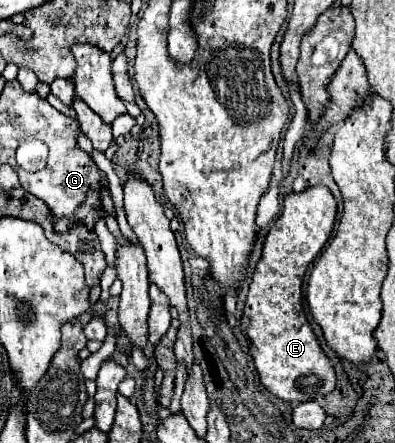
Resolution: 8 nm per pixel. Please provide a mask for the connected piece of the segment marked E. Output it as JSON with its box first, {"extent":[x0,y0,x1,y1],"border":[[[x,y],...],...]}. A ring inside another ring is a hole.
{"extent":[241,186,337,402],"border":[[[325,186],[287,194],[283,212],[265,238],[263,256],[257,262],[249,284],[241,330],[249,340],[249,352],[261,384],[285,402],[309,402],[335,388],[335,370],[307,322],[301,294],[307,266],[329,240],[335,216],[337,202]]]}

